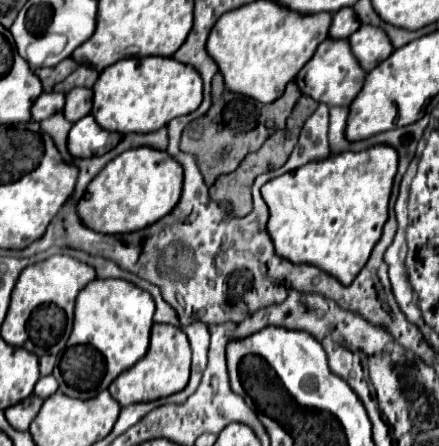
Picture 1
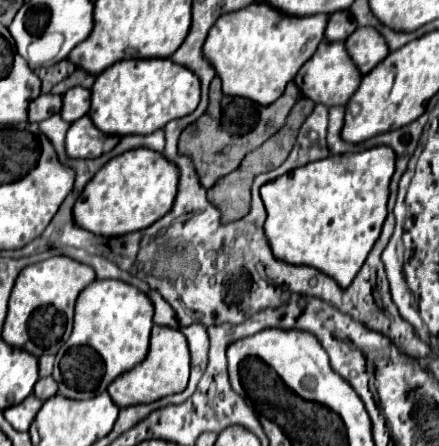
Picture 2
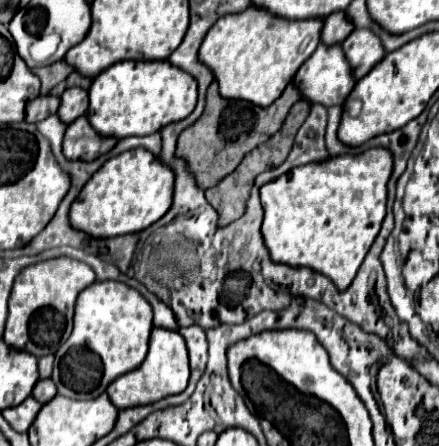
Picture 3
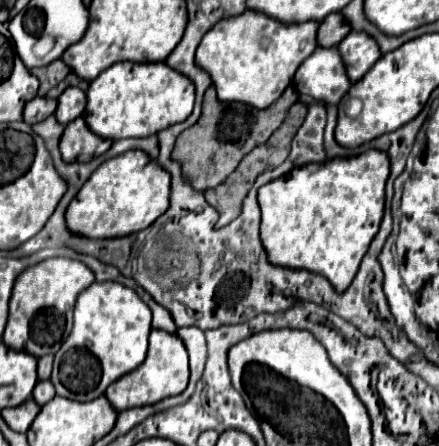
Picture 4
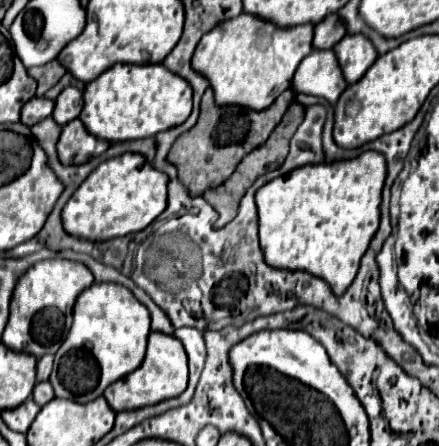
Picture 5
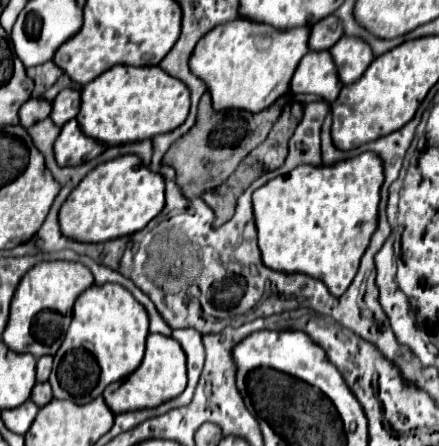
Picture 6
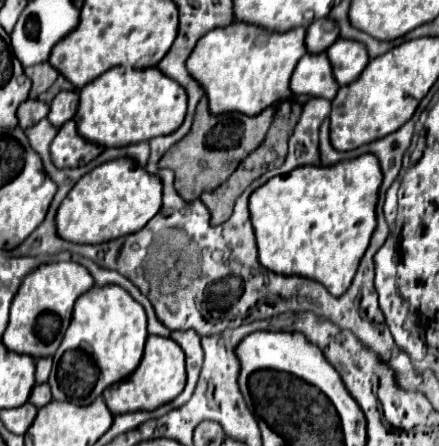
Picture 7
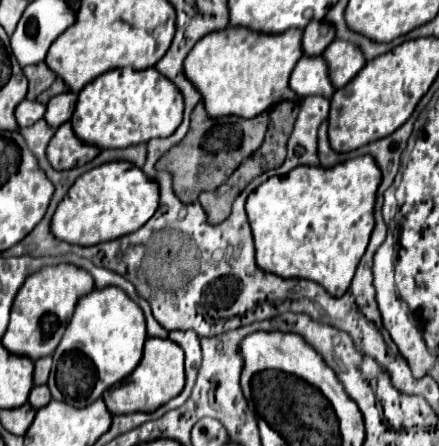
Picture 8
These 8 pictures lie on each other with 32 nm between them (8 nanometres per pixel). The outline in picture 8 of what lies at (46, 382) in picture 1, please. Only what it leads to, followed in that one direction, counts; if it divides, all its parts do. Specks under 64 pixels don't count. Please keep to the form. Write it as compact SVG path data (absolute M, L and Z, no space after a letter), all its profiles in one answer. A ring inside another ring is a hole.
M46 384L34 386L32 392L30 392L30 398L28 398L28 402L30 402L34 408L42 408L42 406L46 406L50 400L52 400L52 396L50 396L50 390L48 390Z

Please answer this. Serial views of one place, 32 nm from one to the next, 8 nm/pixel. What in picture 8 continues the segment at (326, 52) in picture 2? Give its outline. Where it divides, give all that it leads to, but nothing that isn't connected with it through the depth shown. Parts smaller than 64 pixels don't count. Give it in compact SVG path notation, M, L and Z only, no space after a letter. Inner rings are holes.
M302 56L290 76L290 88L298 96L332 98L336 92L324 56Z

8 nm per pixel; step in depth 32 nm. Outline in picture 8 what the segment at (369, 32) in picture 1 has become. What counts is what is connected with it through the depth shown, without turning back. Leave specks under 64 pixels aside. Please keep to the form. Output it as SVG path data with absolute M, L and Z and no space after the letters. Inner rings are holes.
M334 40L324 50L324 58L328 60L328 68L336 88L346 86L366 64L364 52L356 44L344 40Z

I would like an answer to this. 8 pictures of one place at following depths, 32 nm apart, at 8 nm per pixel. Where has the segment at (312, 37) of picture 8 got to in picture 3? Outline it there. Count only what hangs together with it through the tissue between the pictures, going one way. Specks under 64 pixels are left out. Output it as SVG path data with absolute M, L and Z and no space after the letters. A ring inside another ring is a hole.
M334 12L332 16L326 16L326 20L324 20L322 42L324 44L340 44L348 38L348 34L352 30L354 30L354 24L348 20L346 12Z

